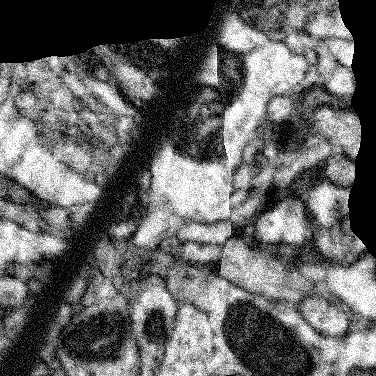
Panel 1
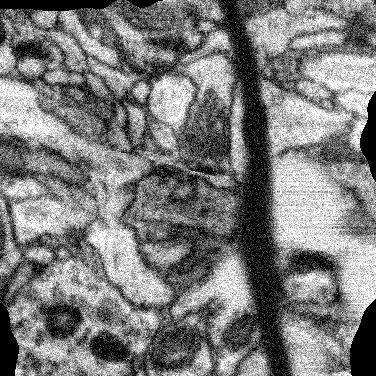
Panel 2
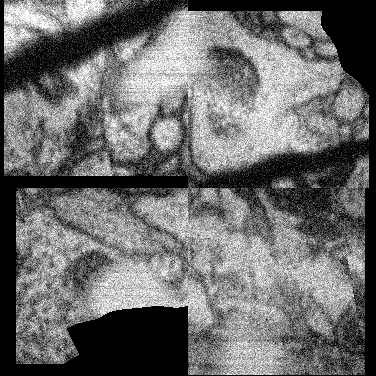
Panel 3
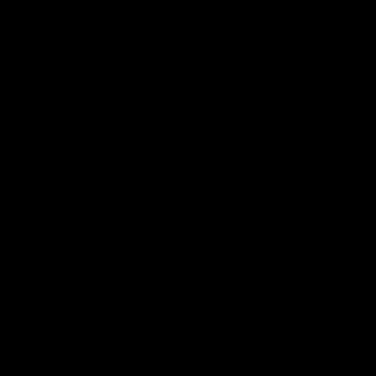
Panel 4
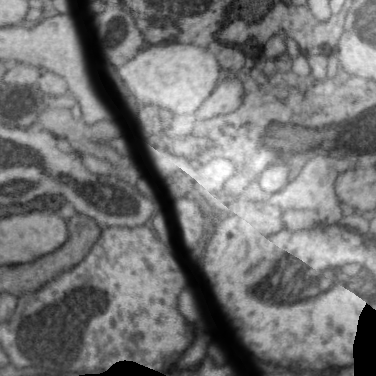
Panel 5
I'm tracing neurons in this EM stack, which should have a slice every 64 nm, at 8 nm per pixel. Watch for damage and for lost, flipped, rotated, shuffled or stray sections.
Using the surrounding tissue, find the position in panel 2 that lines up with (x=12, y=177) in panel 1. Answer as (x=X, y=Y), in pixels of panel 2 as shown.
(x=55, y=152)

